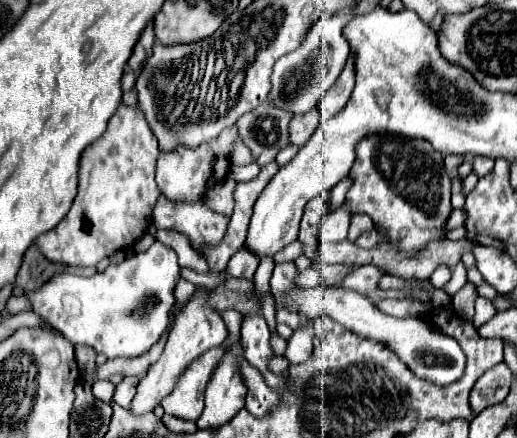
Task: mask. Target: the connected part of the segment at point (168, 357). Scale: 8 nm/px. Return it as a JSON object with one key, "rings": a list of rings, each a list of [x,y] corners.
{"rings":[[[198,287],[198,291],[192,295],[192,299],[176,313],[176,321],[172,325],[172,331],[170,331],[162,357],[154,365],[150,365],[150,369],[138,383],[138,393],[130,407],[134,413],[152,411],[174,389],[178,377],[184,373],[184,369],[194,359],[198,359],[204,351],[222,345],[228,339],[228,327],[224,325],[220,313],[208,305],[208,293],[210,293],[210,289]]]}

